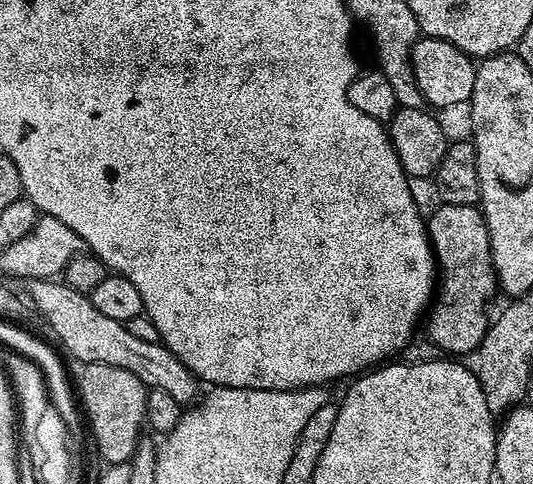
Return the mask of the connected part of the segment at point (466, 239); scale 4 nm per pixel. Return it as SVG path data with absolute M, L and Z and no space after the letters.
M439 203L437 207L426 220L430 247L434 249L436 272L440 277L436 288L436 303L429 309L425 321L426 332L436 347L446 351L443 353L462 358L465 352L477 353L480 342L492 323L490 299L493 298L494 291L499 291L500 285L498 274L494 271L490 235L481 207L444 203Z

